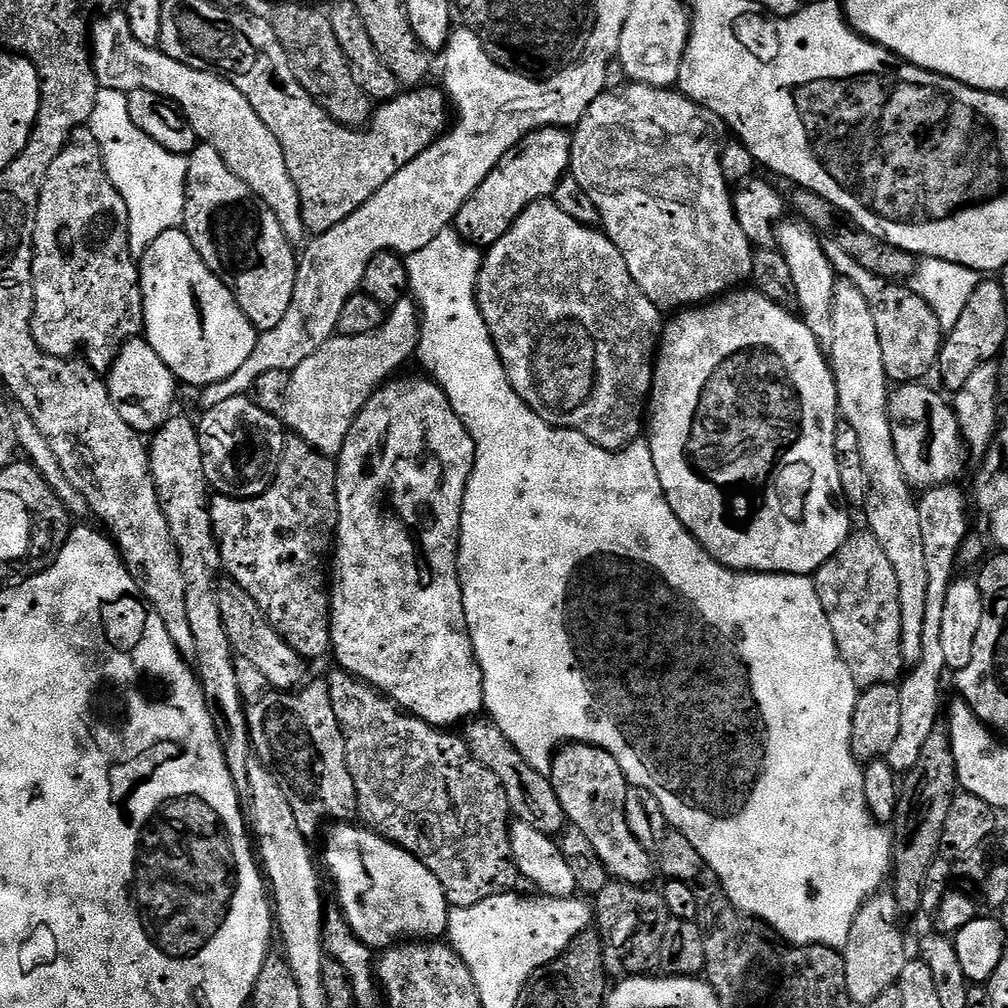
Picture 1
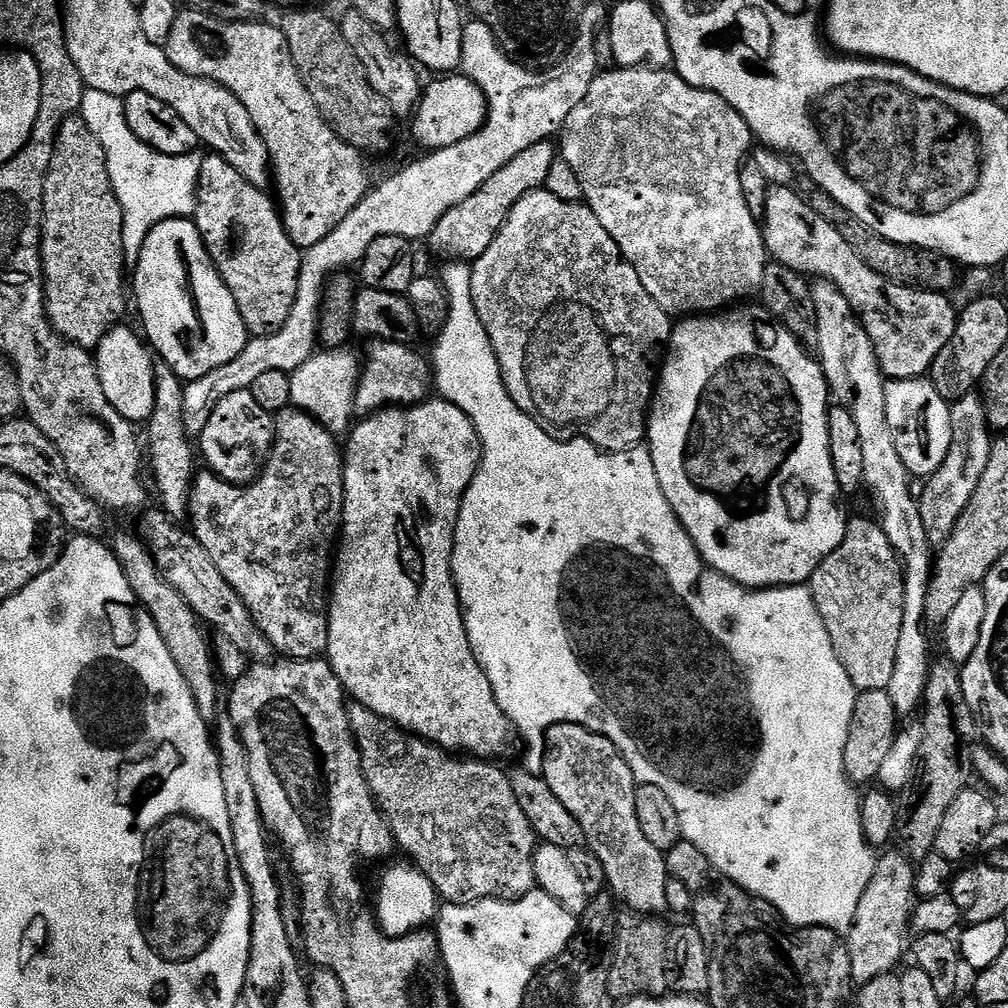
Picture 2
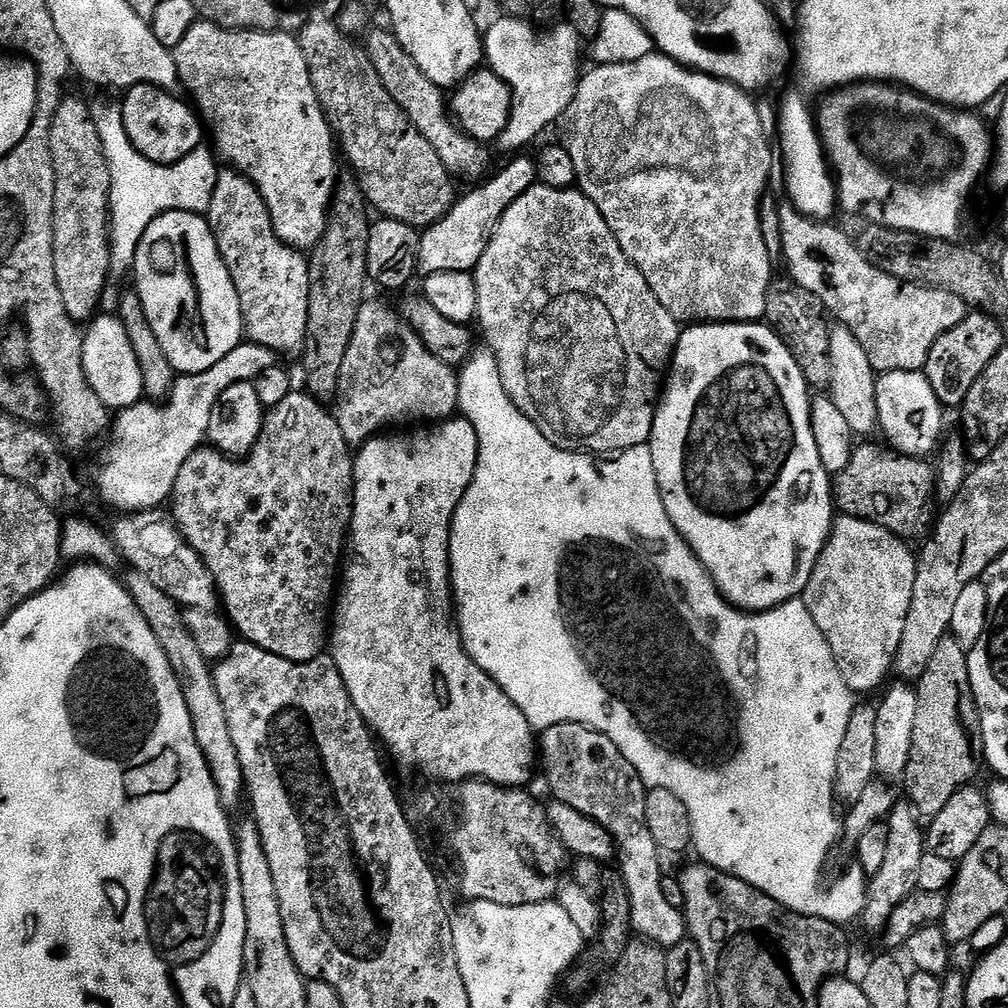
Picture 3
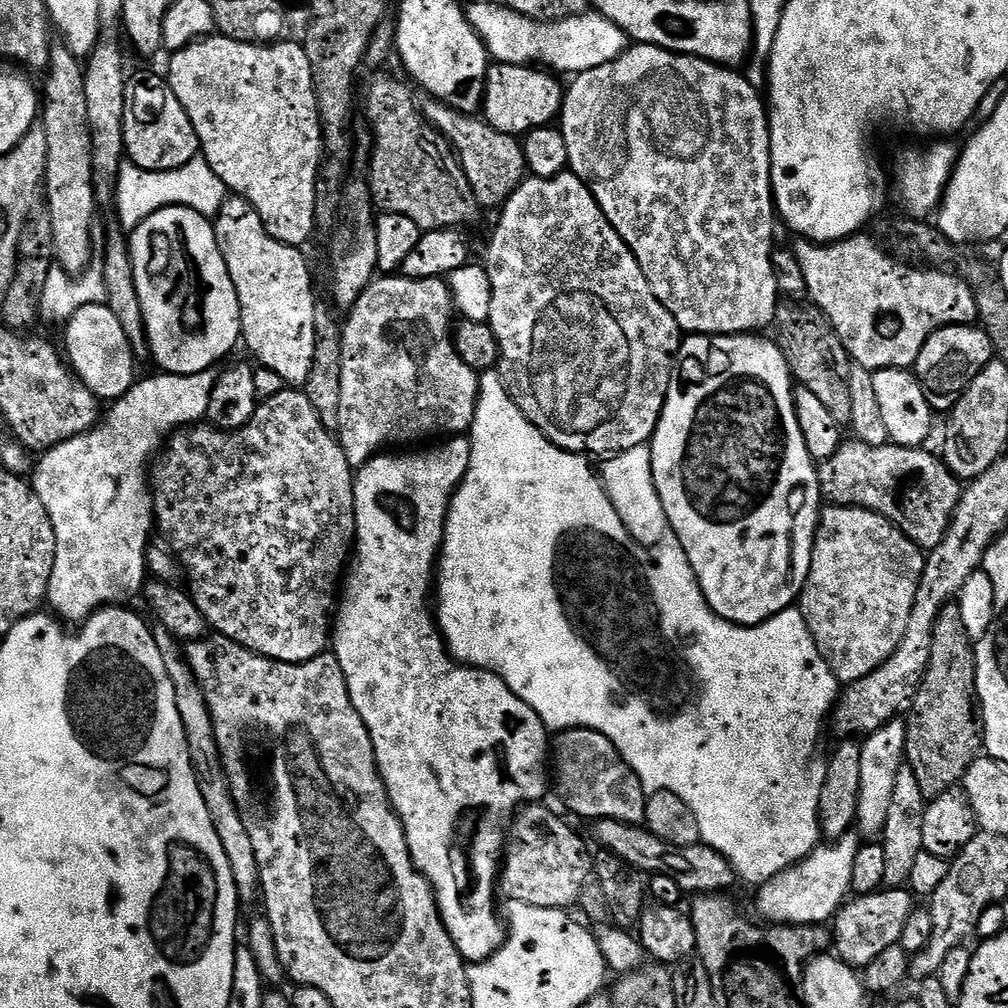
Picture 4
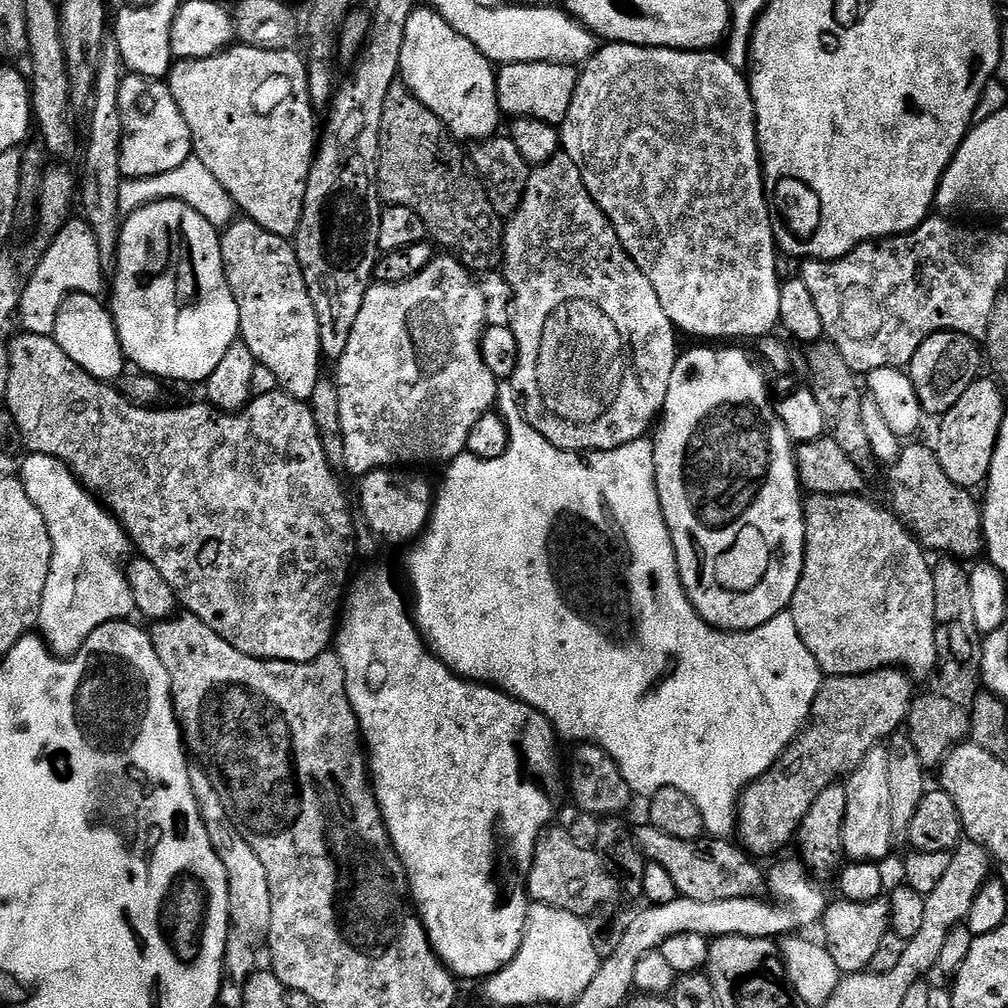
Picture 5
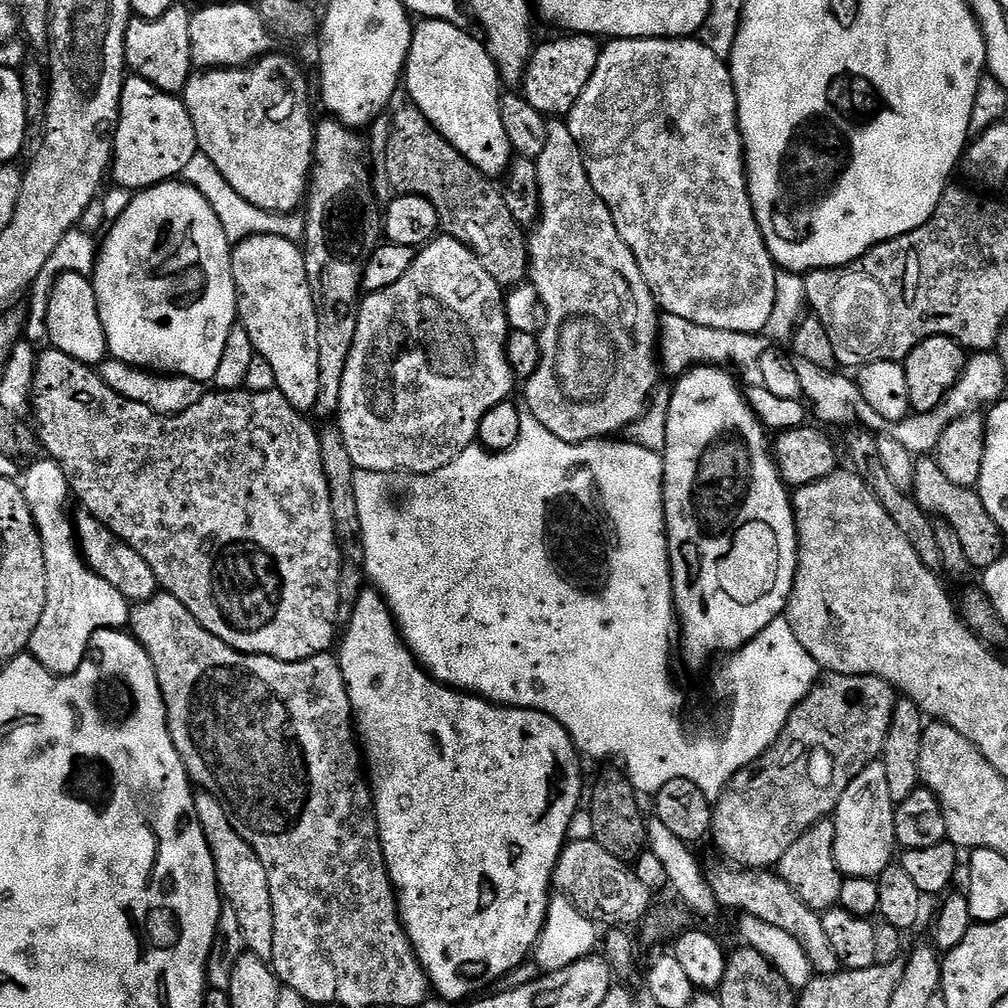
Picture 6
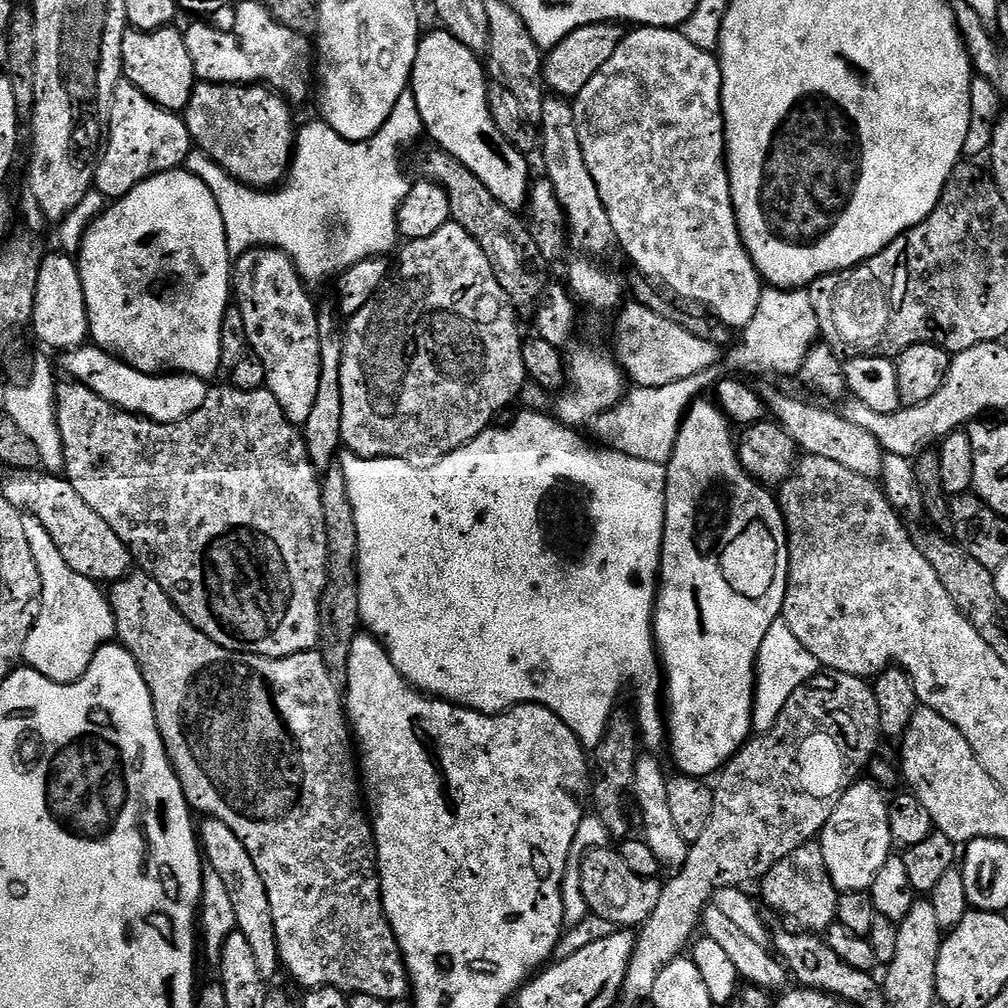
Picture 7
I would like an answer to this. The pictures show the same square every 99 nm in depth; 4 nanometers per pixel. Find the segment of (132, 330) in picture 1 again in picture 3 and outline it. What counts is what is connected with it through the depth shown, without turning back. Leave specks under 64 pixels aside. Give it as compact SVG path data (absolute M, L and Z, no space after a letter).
M65 98L54 114L54 122L50 126L50 150L52 151L52 165L54 166L54 274L58 282L58 290L62 290L62 302L66 306L66 314L77 322L88 322L97 315L100 306L100 296L110 272L110 242L108 230L110 227L110 213L108 211L108 195L110 194L110 170L106 162L106 154L102 150L102 138L98 134L98 126L94 126L92 109L89 101L71 100Z

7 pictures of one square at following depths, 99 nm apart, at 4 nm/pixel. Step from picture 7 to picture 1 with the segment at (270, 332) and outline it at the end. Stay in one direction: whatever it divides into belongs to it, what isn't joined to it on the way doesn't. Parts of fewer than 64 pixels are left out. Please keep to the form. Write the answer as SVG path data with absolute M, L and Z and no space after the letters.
M197 143L196 149L188 153L188 177L186 178L186 206L184 207L183 232L194 242L194 250L198 250L206 266L218 277L227 288L232 290L236 305L246 314L246 318L256 327L257 333L269 332L286 318L286 310L290 310L290 302L294 298L296 285L296 266L298 252L282 234L282 226L278 226L278 218L262 198L252 193L252 188L222 162L222 154L214 150L214 146Z

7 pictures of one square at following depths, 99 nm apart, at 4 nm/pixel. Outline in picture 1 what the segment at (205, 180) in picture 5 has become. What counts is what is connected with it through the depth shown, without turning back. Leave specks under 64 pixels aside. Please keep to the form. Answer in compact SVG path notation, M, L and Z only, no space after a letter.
M101 88L87 127L91 128L94 138L98 138L110 182L126 202L126 210L130 214L130 254L133 258L142 257L158 234L166 234L166 230L183 225L187 159L158 146L154 138L146 138L146 134L134 126L127 92Z

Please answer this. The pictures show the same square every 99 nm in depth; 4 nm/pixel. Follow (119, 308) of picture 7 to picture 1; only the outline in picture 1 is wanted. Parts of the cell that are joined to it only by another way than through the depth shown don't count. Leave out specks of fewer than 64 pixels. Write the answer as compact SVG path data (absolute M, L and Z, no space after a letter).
M171 228L166 230L166 234L158 234L146 254L139 257L138 263L144 295L143 335L181 385L193 384L197 390L203 390L214 382L230 378L240 366L245 365L246 358L254 354L258 339L256 327L236 305L232 290L208 269L198 250L194 250L194 242L190 242L183 230Z

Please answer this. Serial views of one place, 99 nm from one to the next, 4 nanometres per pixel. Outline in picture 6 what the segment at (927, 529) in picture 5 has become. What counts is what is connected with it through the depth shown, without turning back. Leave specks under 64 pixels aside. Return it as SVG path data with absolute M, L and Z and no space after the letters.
M920 458L916 461L911 491L923 512L954 526L958 539L962 542L962 550L966 550L966 558L973 569L983 570L994 566L994 562L1005 559L1006 537L1000 533L994 518L990 518L986 506L982 506L982 498L976 488L954 486L954 482L950 482L950 478L938 470L938 462L934 458Z

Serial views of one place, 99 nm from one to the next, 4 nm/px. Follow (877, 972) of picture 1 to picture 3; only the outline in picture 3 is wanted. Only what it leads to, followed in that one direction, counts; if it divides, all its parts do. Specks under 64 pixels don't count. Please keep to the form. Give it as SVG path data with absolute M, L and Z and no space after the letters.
M897 802L892 808L892 813L886 821L889 828L889 842L887 843L886 858L883 865L879 867L878 873L874 874L866 884L866 899L864 902L864 915L862 925L868 932L883 933L884 927L890 922L894 910L910 894L918 889L918 873L920 873L922 858L926 851L926 832L922 827L922 821L916 814L916 809L908 802Z

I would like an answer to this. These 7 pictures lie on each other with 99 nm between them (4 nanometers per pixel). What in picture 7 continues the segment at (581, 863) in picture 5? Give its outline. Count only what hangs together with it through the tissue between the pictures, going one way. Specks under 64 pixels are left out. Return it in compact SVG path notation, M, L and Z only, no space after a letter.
M611 847L599 848L588 853L582 862L582 894L586 894L589 913L609 920L612 926L632 930L646 923L654 914L654 906L662 903L662 884L659 879L638 878L622 862L619 851Z

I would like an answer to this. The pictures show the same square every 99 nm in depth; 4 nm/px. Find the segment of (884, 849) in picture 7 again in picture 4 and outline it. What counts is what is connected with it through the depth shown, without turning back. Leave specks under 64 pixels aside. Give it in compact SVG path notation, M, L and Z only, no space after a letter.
M897 718L863 737L860 747L862 766L858 769L860 777L858 778L858 810L855 823L861 837L876 838L884 831L886 817L890 811L890 798L894 798L894 778L898 778L898 770L906 763L904 747L907 729L907 723Z

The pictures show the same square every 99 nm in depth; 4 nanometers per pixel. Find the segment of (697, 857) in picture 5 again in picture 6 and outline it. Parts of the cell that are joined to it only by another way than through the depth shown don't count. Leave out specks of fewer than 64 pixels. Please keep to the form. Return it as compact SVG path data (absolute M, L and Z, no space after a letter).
M720 862L716 869L707 873L708 885L714 892L714 898L721 909L733 908L736 914L762 918L762 922L770 922L770 926L778 926L778 930L786 930L790 938L806 950L813 969L819 975L833 976L841 971L842 965L830 946L830 938L826 938L826 930L822 927L822 915L814 911L775 871L767 868L738 868L727 862Z

